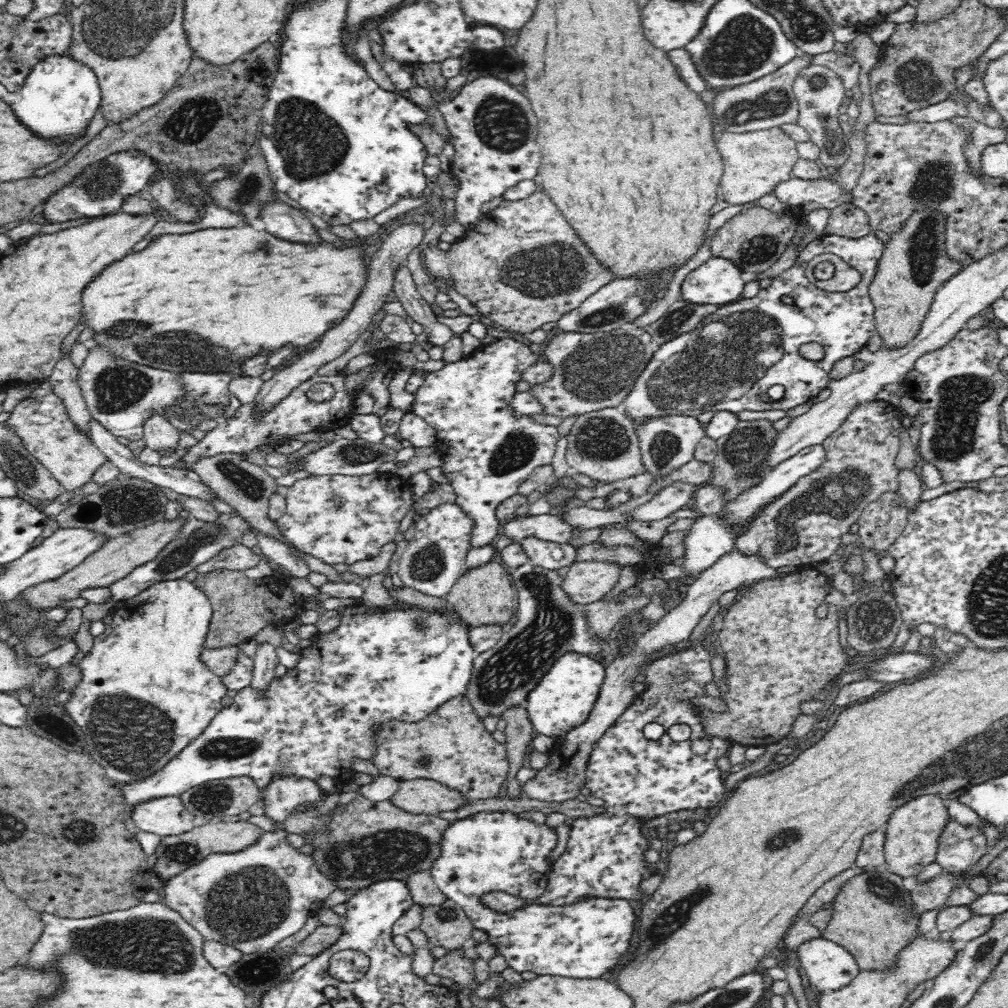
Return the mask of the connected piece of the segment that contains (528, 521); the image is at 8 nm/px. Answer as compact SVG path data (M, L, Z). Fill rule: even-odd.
M551 511L547 514L513 517L503 522L503 534L511 537L515 543L520 543L525 536L568 544L574 536L574 528L566 524L560 517L560 511Z

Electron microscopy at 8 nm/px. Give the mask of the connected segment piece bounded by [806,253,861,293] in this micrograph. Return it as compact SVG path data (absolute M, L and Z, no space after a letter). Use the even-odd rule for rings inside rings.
M832 253L815 256L806 267L806 277L809 284L815 285L819 290L825 292L843 292L855 288L860 283L861 275L843 262L839 256ZM821 262L830 262L835 266L835 273L830 280L818 280L814 277L814 268Z

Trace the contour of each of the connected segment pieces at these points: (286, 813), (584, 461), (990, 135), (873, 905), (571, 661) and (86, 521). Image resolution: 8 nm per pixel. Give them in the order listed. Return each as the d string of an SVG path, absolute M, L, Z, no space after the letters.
M275 780L263 794L266 803L264 816L273 822L273 829L262 829L260 836L246 848L238 852L218 852L204 857L177 876L164 880L165 893L161 900L171 909L178 911L181 917L189 922L206 941L203 944L203 955L214 968L229 967L236 964L243 954L266 952L276 948L276 944L298 932L310 916L316 916L324 900L340 889L336 881L328 877L315 863L312 854L302 854L288 844L288 831L283 822L288 820L300 807L314 807L316 802L323 802L327 794L310 780Z
M604 408L576 416L567 435L565 460L571 471L591 479L618 482L647 472L643 463L639 436L632 419L620 408Z
M954 117L951 120L959 121L959 124L966 125L971 129L971 136L974 139L967 144L966 155L972 160L972 165L980 167L982 151L990 145L998 144L1004 141L1004 129L994 129L983 126L979 122L975 122L972 118Z
M885 868L869 869L851 878L845 888L832 901L831 919L821 931L821 936L848 949L855 956L861 971L888 971L892 967L898 967L900 952L904 952L916 939L924 937L924 934L918 936L918 919L922 913L915 912L911 891L904 886L904 878Z
M566 654L560 657L528 695L525 706L534 730L538 734L553 736L556 739L586 723L599 700L605 672L606 667L602 658L583 654Z
M124 475L103 484L94 494L84 495L76 504L54 517L59 528L89 528L103 532L112 539L164 519L168 501L167 491L163 487Z

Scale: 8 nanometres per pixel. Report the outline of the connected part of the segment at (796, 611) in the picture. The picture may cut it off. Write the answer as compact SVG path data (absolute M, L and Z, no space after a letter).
M807 569L792 572L784 578L776 576L754 582L739 601L731 604L718 631L720 646L726 654L725 672L720 672L720 680L728 687L720 690L716 699L720 699L724 707L698 707L706 734L731 745L767 747L792 732L794 720L803 714L802 704L825 698L825 691L840 678L840 672L847 664L838 637L839 611L834 604L826 602L826 596L832 590L833 586L823 572Z

